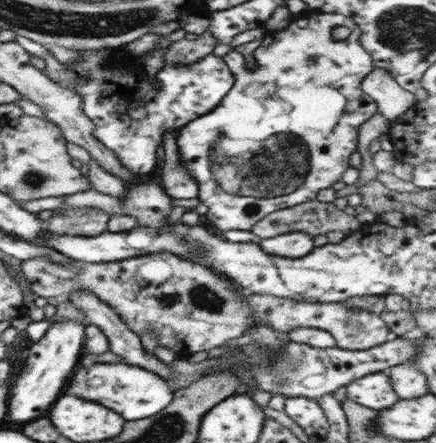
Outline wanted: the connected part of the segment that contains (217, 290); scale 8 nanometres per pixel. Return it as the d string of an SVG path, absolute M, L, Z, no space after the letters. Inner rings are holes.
M159 252L159 254L143 254L143 256L133 256L133 258L127 258L125 260L119 260L117 262L105 262L105 263L88 263L85 261L75 261L75 264L68 266L68 268L62 268L59 263L55 263L49 259L49 257L35 257L29 260L22 261L20 264L21 272L23 272L27 282L30 283L32 293L36 297L43 297L45 299L57 296L69 297L71 293L92 293L97 296L102 302L105 302L109 307L113 308L115 312L127 323L127 327L137 333L137 335L142 336L146 332L155 331L158 334L158 345L166 346L178 352L179 354L190 354L194 352L201 352L202 350L207 350L212 352L217 349L221 344L225 344L227 340L231 338L236 338L238 340L243 339L243 334L253 328L255 324L267 324L271 326L276 332L283 332L287 334L292 330L297 330L298 328L320 328L321 330L326 330L332 334L332 337L336 340L336 346L339 348L344 348L345 350L367 350L373 346L383 344L387 342L387 334L389 334L389 327L387 323L380 317L376 315L375 312L364 311L363 308L349 307L342 303L319 303L314 304L314 302L296 302L291 298L278 298L277 296L272 296L269 294L253 294L246 290L243 290L241 286L239 288L234 288L227 279L223 279L219 273L215 273L211 269L201 266L188 260L183 260L171 252Z

